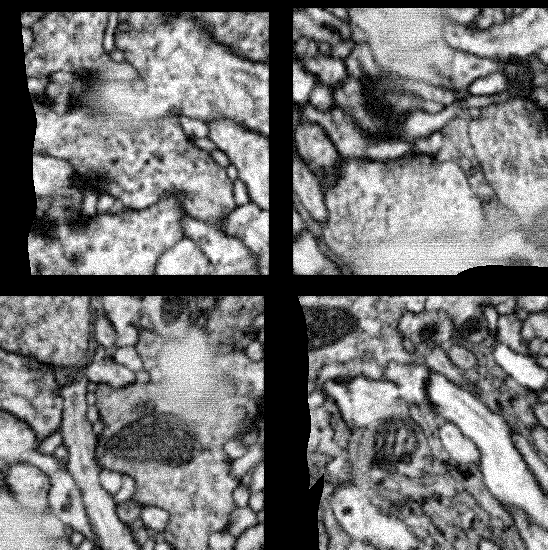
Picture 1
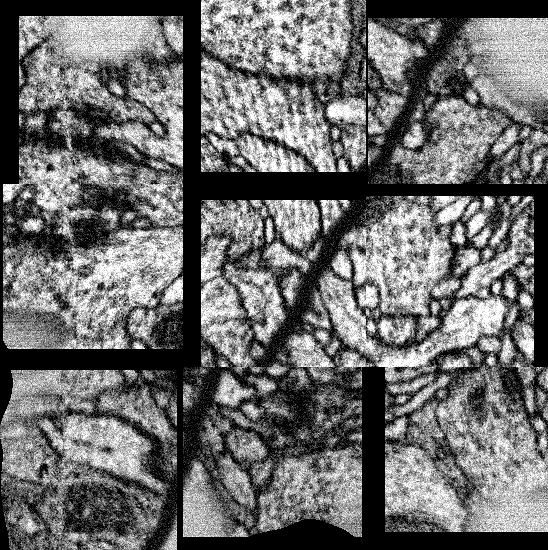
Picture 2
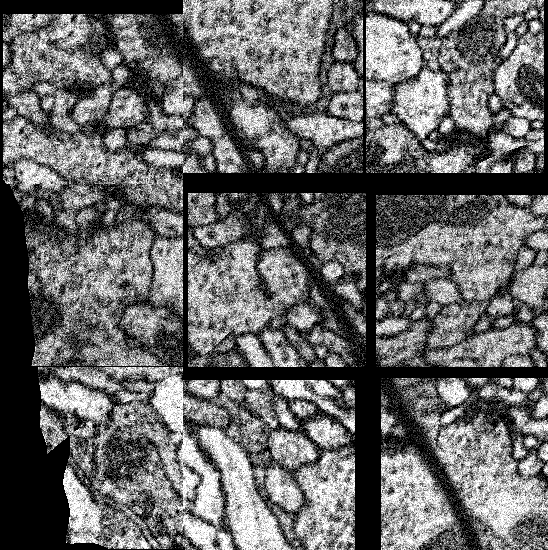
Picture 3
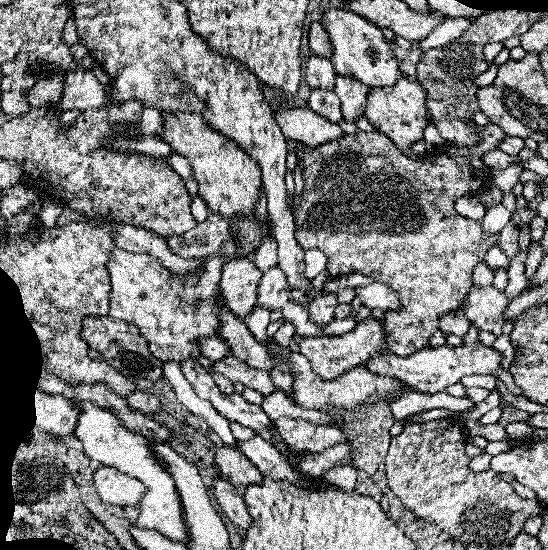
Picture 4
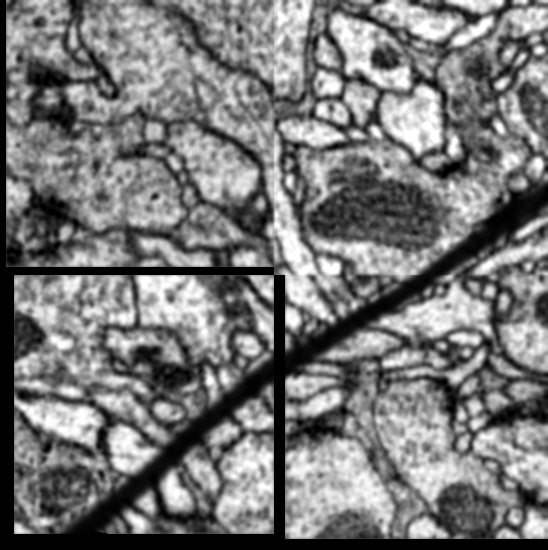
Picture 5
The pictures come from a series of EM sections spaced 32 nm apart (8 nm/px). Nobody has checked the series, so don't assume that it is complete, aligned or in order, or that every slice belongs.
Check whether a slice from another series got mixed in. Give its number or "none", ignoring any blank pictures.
none

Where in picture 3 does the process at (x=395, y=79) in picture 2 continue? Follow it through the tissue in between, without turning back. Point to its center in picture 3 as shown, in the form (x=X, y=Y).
(x=386, y=52)

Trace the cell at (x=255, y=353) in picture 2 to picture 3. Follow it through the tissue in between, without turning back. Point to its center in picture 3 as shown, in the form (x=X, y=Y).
(x=303, y=317)

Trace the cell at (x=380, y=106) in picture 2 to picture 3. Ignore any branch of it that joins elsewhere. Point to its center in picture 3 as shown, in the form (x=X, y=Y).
(x=377, y=94)

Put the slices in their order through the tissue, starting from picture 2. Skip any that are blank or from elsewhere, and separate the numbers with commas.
2, 1, 5, 4, 3

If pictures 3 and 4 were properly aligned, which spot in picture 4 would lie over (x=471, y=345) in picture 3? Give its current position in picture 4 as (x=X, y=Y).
(x=424, y=360)

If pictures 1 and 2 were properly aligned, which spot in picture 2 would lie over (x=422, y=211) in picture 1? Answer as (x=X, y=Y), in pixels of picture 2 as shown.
(x=354, y=490)

